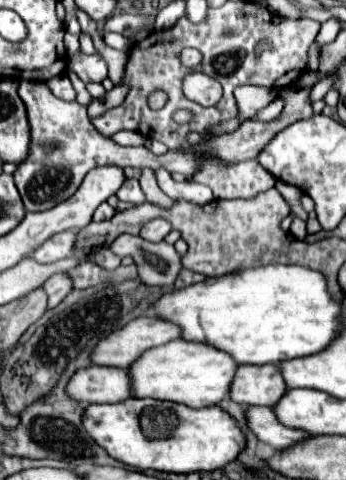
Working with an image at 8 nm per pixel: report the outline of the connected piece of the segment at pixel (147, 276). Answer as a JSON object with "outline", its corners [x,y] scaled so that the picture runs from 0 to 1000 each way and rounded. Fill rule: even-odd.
{"outline":[[[350,488],[315,517],[350,538],[379,533],[390,542],[390,554],[396,554],[408,588],[431,592],[431,596],[494,596],[506,588],[512,567],[523,563],[523,533],[483,504],[442,508],[442,504],[425,504],[425,500],[402,496],[402,492],[384,492],[384,488]]]}

